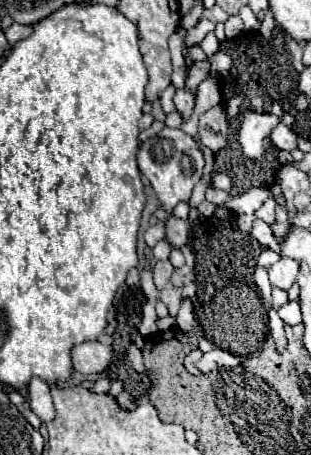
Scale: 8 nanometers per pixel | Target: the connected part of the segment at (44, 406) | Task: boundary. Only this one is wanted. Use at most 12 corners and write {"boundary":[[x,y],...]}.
{"boundary":[[35,376],[29,390],[31,410],[41,422],[55,418],[49,384]]}

